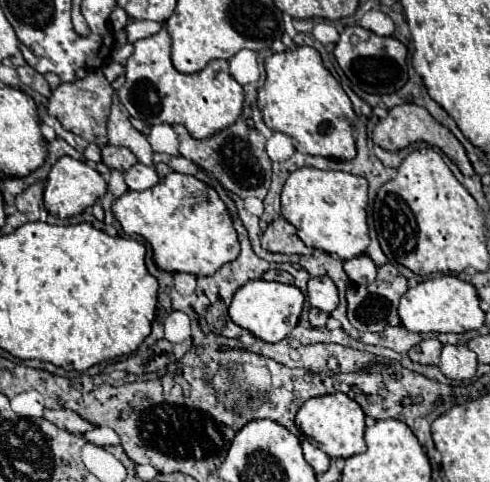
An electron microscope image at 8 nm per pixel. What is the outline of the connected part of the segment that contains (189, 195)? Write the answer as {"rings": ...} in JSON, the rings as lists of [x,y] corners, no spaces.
{"rings":[[[170,172],[144,192],[128,190],[114,202],[112,214],[126,234],[136,234],[150,242],[152,258],[164,272],[212,276],[240,254],[236,230],[224,202],[212,188],[188,174]]]}

